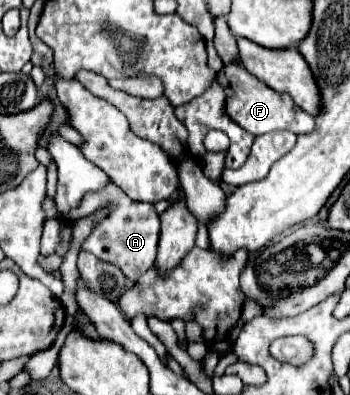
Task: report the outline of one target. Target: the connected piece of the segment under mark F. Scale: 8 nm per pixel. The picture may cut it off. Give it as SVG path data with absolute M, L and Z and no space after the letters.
M223 64L223 68L217 74L217 84L225 90L225 114L253 136L261 136L273 130L289 130L295 134L307 134L315 126L313 116L301 110L287 94L273 92L271 88L267 88L263 82L253 78L247 70L243 70L237 64Z

